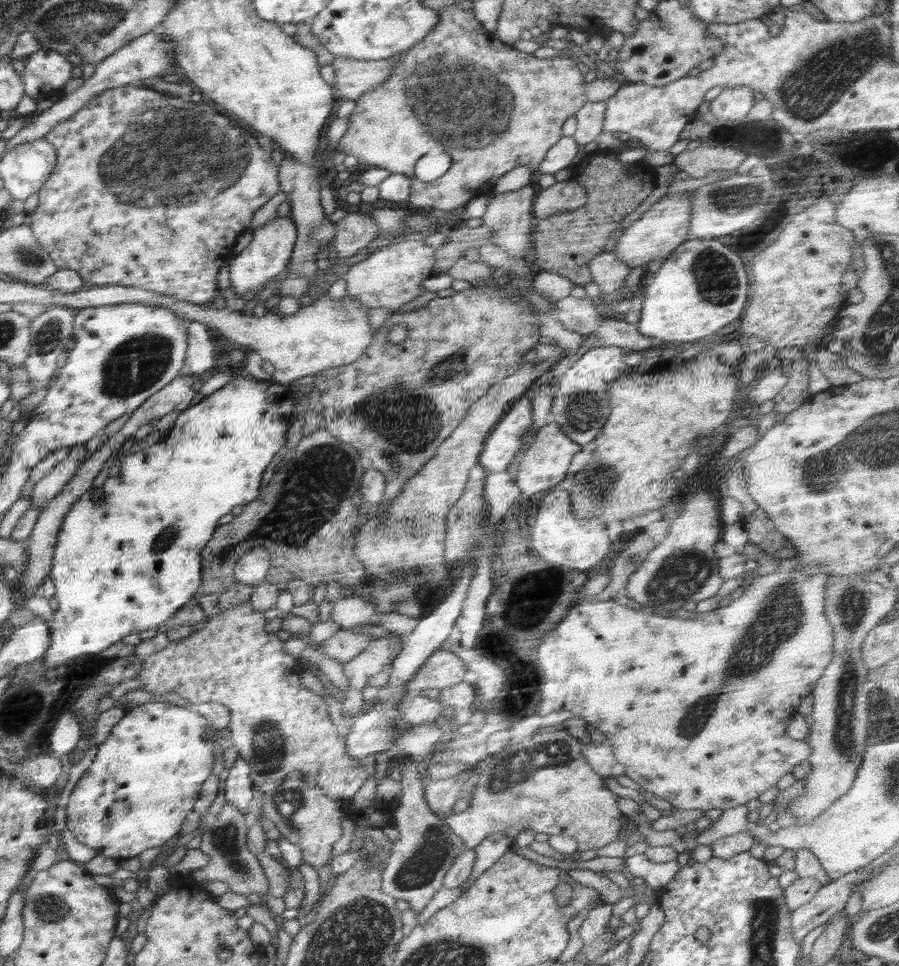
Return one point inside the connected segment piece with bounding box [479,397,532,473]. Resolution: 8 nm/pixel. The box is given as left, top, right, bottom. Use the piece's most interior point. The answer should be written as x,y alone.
507,437

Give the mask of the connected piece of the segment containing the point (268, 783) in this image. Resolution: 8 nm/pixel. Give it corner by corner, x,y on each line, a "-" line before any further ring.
247,604
214,614
199,631
172,641
166,648
146,657
134,679
142,691
156,695
172,692
193,706
203,702
224,704
229,712
229,740
236,746
239,756
250,764
250,779
256,792
274,790
288,773
296,770
302,771
302,779
308,784
316,780
317,786
326,790
329,798
348,801
374,772
376,759
368,756
364,760
352,760
346,754
346,738
338,735
337,725
328,715
326,701
302,685
300,675
304,666
298,657
284,651
285,635
266,632
267,622
264,613
254,612

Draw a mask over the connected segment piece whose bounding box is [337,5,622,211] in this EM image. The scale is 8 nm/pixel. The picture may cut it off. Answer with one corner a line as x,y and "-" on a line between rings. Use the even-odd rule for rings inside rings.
450,5
436,11
438,11
440,22
418,44
414,44
407,51
404,51
404,56
399,61
397,68
393,69
389,78
384,83
381,83
380,87
366,92
356,100
356,108
348,117
348,121
350,121
348,131
340,140
337,150
344,152
346,156
357,156
360,164
387,168
391,173
402,173
410,177
412,189
408,200
416,208
454,211
454,209
466,205
469,200
492,192
496,180
504,176
506,172
518,168
518,166
528,166
532,171
537,170
539,163
544,160
548,150
561,140
562,126
566,118
576,115
586,104
607,102
621,88
622,84
612,78
609,80
596,79
594,82
586,83
585,76
581,74
576,66
577,61
572,57
536,58
532,53
521,52
512,47
512,45
504,44
494,33
487,31
476,20
472,10
465,10
462,6
-
436,151
448,153
448,156
452,158
452,164
440,178
422,184
414,176
416,161
422,158
424,154

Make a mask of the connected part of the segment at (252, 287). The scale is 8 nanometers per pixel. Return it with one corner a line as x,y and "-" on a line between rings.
290,215
285,217
277,216
276,219
268,221
262,227
252,229
252,241
250,241
250,244
240,254
229,259
229,279
230,284
232,284
232,290
236,293
262,290
265,284
272,280
274,276
286,270
292,258
296,238
296,225

